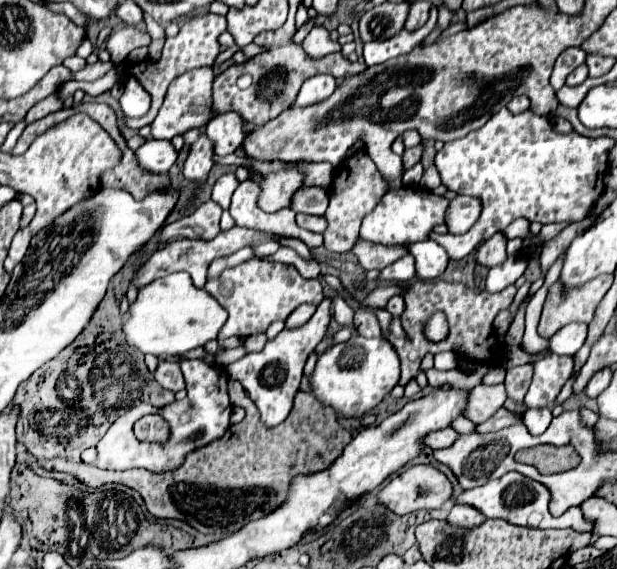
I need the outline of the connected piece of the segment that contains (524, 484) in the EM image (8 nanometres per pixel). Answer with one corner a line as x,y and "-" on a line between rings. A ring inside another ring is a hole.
516,471
506,473
500,479
492,479
486,485
474,487
470,491
464,491
456,503
468,503
474,505
476,509
480,509
486,517
494,517
494,519
506,519
510,523
516,525
524,525
524,527
538,527
538,529
566,529
572,527
576,531
592,531
592,525
588,521
584,521
580,507
568,509
562,517
552,517
548,511
548,503
550,503
550,491
538,483
538,481
530,481
528,477
522,477

